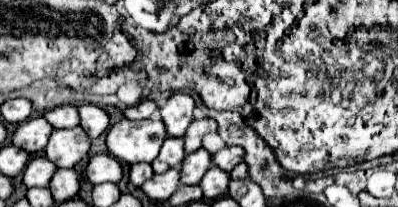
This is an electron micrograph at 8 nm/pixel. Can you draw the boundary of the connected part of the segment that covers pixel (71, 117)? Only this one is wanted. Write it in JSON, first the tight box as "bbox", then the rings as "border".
{"bbox":[43,105,79,129],"border":[[[63,105],[63,107],[55,107],[51,111],[47,111],[43,115],[55,129],[67,129],[67,127],[77,127],[79,125],[79,115],[77,115],[77,107],[73,105]]]}

